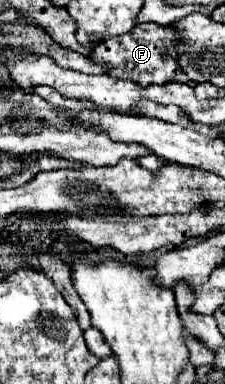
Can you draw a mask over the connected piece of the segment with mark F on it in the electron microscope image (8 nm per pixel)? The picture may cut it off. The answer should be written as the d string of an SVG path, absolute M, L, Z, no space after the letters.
M137 24L129 34L123 34L121 38L107 38L105 42L99 42L97 50L89 54L91 62L97 64L107 64L111 68L113 78L125 78L143 86L149 84L163 84L171 80L177 72L177 46L179 42L175 40L175 34L169 26L159 26L159 24Z

